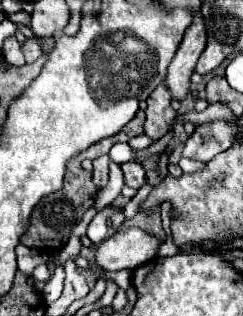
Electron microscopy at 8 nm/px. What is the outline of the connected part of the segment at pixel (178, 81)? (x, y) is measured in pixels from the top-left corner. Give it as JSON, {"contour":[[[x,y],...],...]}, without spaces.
{"contour":[[[195,19],[191,23],[191,27],[185,31],[185,37],[183,37],[183,41],[169,65],[167,77],[165,77],[165,85],[171,91],[171,97],[175,101],[183,101],[189,95],[191,75],[193,75],[199,55],[205,49],[205,43],[207,43],[205,25],[201,19]]]}

